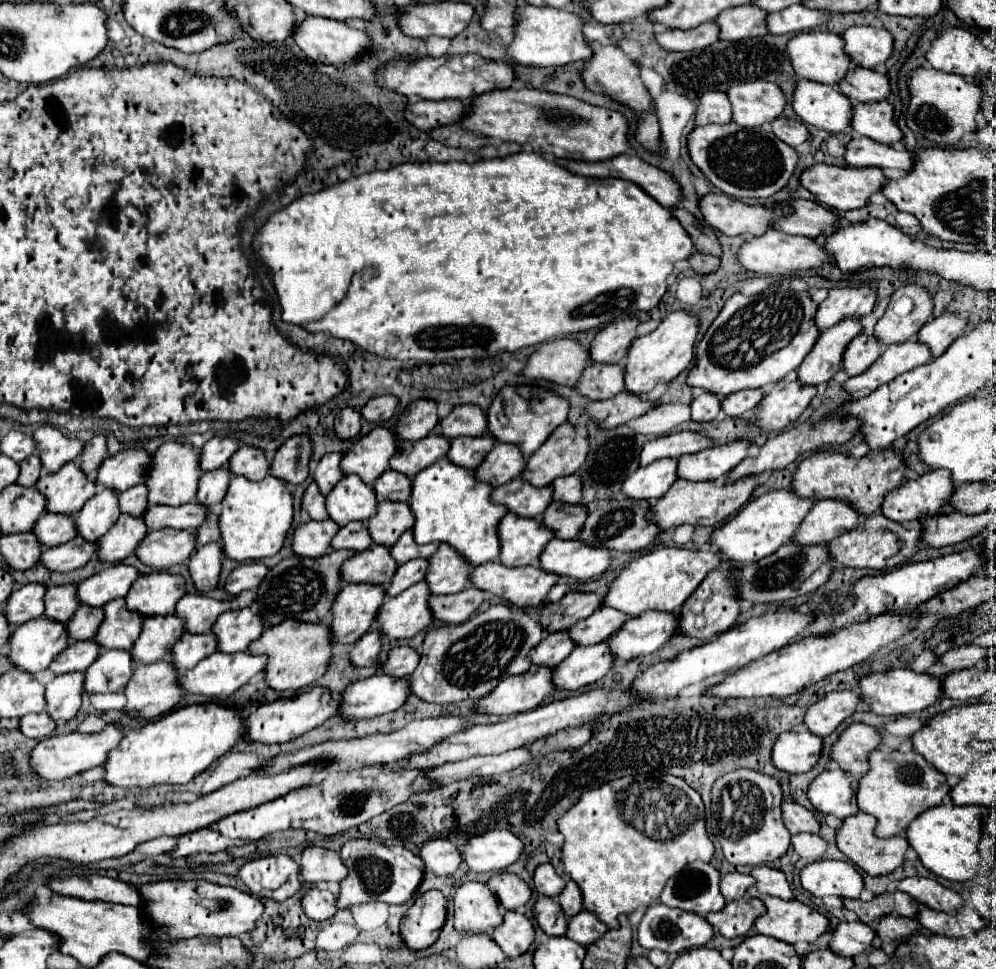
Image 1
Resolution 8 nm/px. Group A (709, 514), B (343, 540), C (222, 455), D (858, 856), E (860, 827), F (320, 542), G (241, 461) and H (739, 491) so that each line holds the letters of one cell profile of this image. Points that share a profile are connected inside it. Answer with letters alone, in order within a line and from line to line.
A H
B
C
D E
F
G

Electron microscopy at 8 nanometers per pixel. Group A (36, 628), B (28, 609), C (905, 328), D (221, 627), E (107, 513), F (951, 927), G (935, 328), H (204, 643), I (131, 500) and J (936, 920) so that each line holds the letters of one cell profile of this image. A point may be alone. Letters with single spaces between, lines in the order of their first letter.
A
B
C
D
E
F J
G
H
I

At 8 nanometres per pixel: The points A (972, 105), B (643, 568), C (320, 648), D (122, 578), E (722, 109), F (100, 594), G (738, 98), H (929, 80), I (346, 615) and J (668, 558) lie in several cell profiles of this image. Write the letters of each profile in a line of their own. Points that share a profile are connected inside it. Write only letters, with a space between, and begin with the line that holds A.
A H
B J
C
D F
E
G
I

